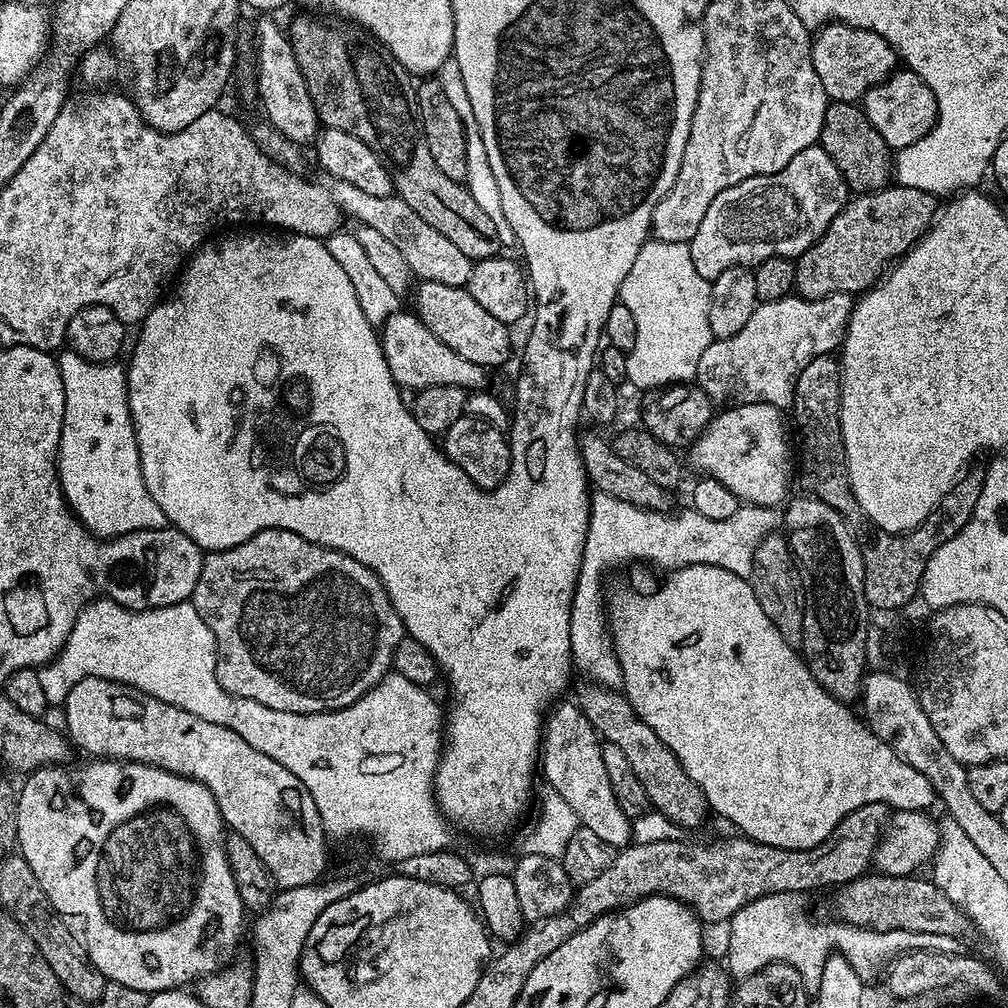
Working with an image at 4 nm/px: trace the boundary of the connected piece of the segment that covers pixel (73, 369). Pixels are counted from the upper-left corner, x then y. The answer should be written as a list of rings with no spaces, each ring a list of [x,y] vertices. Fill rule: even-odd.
[[[71,350],[61,351],[58,363],[66,394],[66,410],[60,445],[56,451],[56,473],[60,476],[60,488],[64,491],[68,507],[89,533],[100,538],[115,537],[118,530],[155,530],[165,527],[162,506],[150,498],[146,482],[140,479],[140,455],[128,405],[128,374],[125,365],[120,362],[90,362]]]

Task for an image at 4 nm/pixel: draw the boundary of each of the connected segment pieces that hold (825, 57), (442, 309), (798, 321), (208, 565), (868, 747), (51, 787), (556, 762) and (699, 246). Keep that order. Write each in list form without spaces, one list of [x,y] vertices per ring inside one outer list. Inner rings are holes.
[[[829,22],[813,35],[812,61],[829,101],[851,104],[863,101],[868,90],[888,79],[898,68],[896,51],[886,38],[839,22]]]
[[[420,280],[415,285],[415,292],[414,311],[430,330],[430,334],[438,338],[438,342],[444,342],[450,346],[450,350],[454,350],[454,354],[462,354],[462,358],[467,358],[485,370],[492,370],[507,362],[512,352],[509,325],[498,322],[498,318],[490,315],[483,306],[478,306],[467,287],[442,286],[442,282]]]
[[[847,292],[821,300],[806,300],[793,294],[774,302],[757,303],[750,322],[746,322],[746,326],[742,326],[738,334],[725,340],[713,339],[712,344],[706,346],[702,358],[698,358],[695,383],[720,406],[729,402],[733,405],[768,403],[781,410],[791,409],[798,374],[802,374],[802,370],[806,370],[806,366],[810,366],[814,358],[829,355],[833,350],[839,349],[848,319],[852,316],[853,303],[853,297]]]
[[[264,528],[258,534],[254,534],[254,538],[250,538],[246,542],[242,542],[233,548],[227,548],[221,552],[210,552],[204,557],[204,565],[202,566],[202,574],[198,574],[198,586],[194,586],[190,602],[198,610],[198,614],[202,614],[202,622],[206,622],[206,626],[210,626],[210,630],[214,634],[214,642],[216,643],[216,677],[220,685],[230,694],[234,694],[238,698],[250,698],[254,702],[258,702],[262,706],[270,706],[270,710],[286,710],[287,712],[332,712],[335,708],[345,708],[353,704],[358,698],[362,698],[362,694],[366,694],[373,688],[376,683],[387,676],[392,668],[392,655],[398,646],[398,642],[402,642],[402,638],[406,634],[404,624],[398,618],[398,614],[394,610],[394,606],[390,602],[390,598],[386,594],[386,590],[382,586],[382,582],[370,569],[362,566],[362,562],[358,562],[354,558],[347,556],[345,552],[339,552],[333,548],[323,548],[314,542],[306,542],[306,538],[302,538],[298,534],[294,534],[290,530],[282,530],[281,528]]]
[[[691,564],[667,573],[660,588],[653,592],[635,592],[632,588],[624,588],[607,597],[606,623],[612,637],[612,649],[616,652],[618,666],[622,666],[624,679],[623,693],[628,697],[629,704],[634,706],[638,718],[666,742],[666,746],[678,758],[682,770],[690,774],[690,778],[702,790],[709,809],[716,812],[724,820],[729,820],[736,827],[739,835],[765,844],[778,846],[782,850],[806,850],[821,844],[838,826],[838,822],[846,814],[858,810],[863,804],[883,804],[900,800],[907,790],[911,778],[914,782],[920,780],[918,770],[910,766],[890,746],[879,743],[871,735],[867,727],[862,726],[859,719],[852,720],[845,705],[833,698],[826,689],[810,674],[803,655],[793,645],[778,634],[774,622],[766,618],[762,606],[758,606],[758,598],[754,598],[751,583],[745,577],[734,574],[730,570],[722,570],[709,564]]]
[[[92,758],[87,762],[89,764],[84,764],[81,768],[40,768],[36,772],[27,773],[25,780],[28,781],[18,788],[18,852],[24,857],[30,870],[34,870],[34,878],[38,878],[38,886],[42,886],[44,897],[53,913],[61,917],[77,916],[84,923],[82,943],[88,951],[90,962],[103,974],[105,981],[130,986],[130,990],[155,994],[169,992],[171,988],[183,989],[200,977],[216,972],[225,964],[233,963],[237,959],[236,947],[239,946],[240,939],[243,936],[245,939],[246,936],[246,909],[238,894],[238,886],[234,882],[234,874],[230,870],[230,862],[224,849],[226,825],[218,810],[218,802],[214,802],[214,794],[210,794],[210,790],[206,790],[206,786],[202,786],[200,782],[170,774],[149,764],[107,758]]]
[[[572,702],[564,703],[557,703],[544,717],[539,759],[542,776],[548,779],[547,787],[566,798],[570,810],[574,810],[586,830],[594,830],[613,850],[623,850],[632,840],[632,820],[618,806],[614,790],[610,790],[602,763],[601,741],[580,707]]]
[[[819,143],[811,144],[802,154],[794,154],[782,170],[765,176],[751,176],[738,186],[730,186],[710,202],[706,218],[702,218],[694,238],[688,244],[690,258],[694,258],[694,270],[702,274],[709,282],[718,278],[722,270],[731,268],[752,268],[766,262],[766,258],[787,256],[798,258],[807,248],[813,248],[822,238],[822,234],[834,222],[834,218],[844,209],[850,199],[848,183],[842,178],[834,158],[826,154]]]

